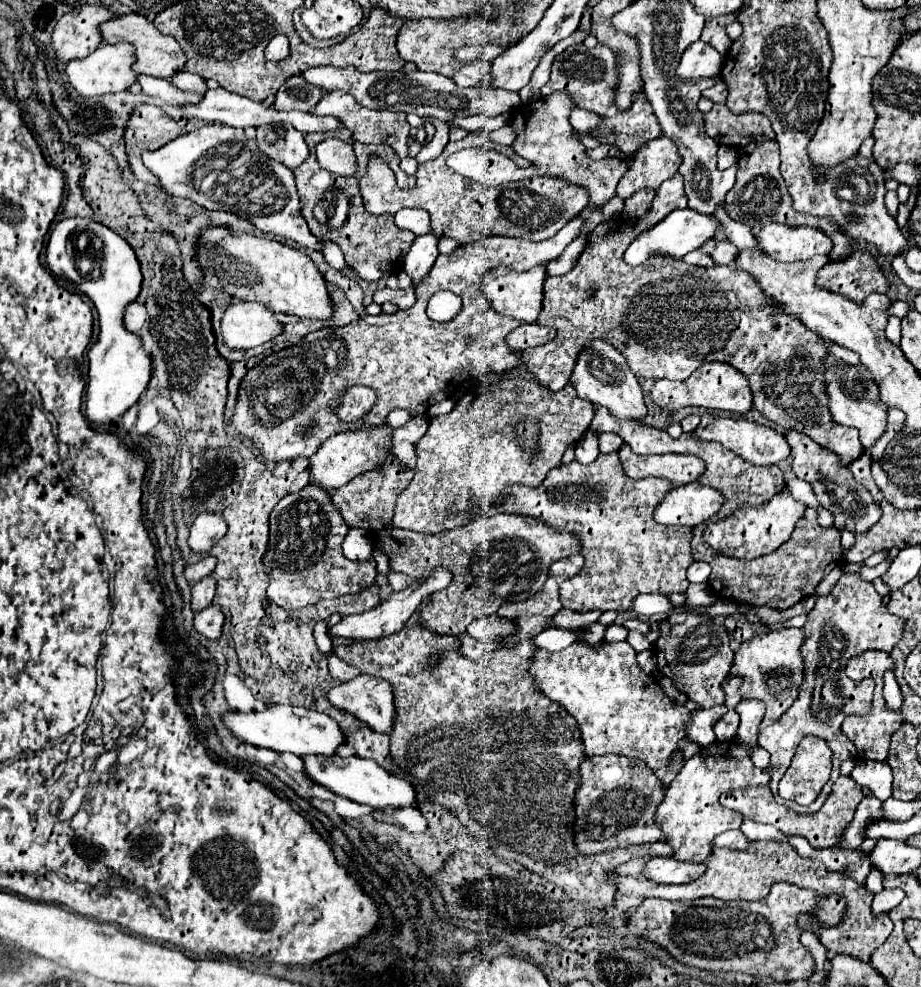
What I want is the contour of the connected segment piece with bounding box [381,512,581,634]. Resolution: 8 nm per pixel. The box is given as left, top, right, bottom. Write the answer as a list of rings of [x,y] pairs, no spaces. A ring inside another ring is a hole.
[[[493,514],[491,518],[481,518],[473,520],[471,524],[451,530],[451,532],[441,532],[439,536],[427,536],[411,530],[399,530],[399,528],[389,528],[381,532],[381,548],[389,556],[389,564],[393,570],[399,570],[407,574],[413,580],[421,580],[429,576],[429,572],[435,566],[445,566],[453,572],[453,582],[443,590],[435,592],[429,598],[429,604],[421,610],[419,624],[435,634],[461,634],[465,628],[487,614],[495,614],[505,602],[523,602],[535,596],[549,574],[549,566],[565,556],[579,554],[581,552],[581,540],[575,532],[559,532],[551,528],[547,522],[537,520],[533,516],[519,516],[519,514]]]

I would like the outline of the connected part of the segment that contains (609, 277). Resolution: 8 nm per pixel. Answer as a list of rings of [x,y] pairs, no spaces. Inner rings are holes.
[[[679,172],[673,178],[665,180],[655,190],[655,198],[649,210],[641,218],[625,220],[619,216],[615,218],[617,222],[615,230],[611,230],[609,234],[587,236],[587,246],[581,252],[573,270],[563,276],[549,276],[545,280],[543,310],[537,322],[543,326],[557,328],[557,336],[543,346],[527,348],[521,356],[525,368],[531,374],[535,374],[539,384],[543,384],[545,388],[561,390],[569,382],[575,356],[579,354],[583,344],[593,338],[603,338],[611,342],[625,356],[631,372],[637,378],[687,380],[691,372],[695,372],[705,362],[727,362],[749,378],[753,388],[753,404],[765,418],[769,418],[777,426],[799,430],[809,438],[813,438],[817,444],[831,448],[835,454],[843,456],[843,464],[851,464],[853,460],[857,460],[863,454],[859,432],[855,432],[855,428],[835,424],[831,420],[827,402],[829,398],[825,392],[825,378],[823,378],[825,368],[823,360],[827,358],[829,352],[827,340],[811,332],[797,318],[781,312],[775,300],[763,292],[763,288],[749,272],[733,266],[713,266],[713,268],[691,266],[671,256],[651,256],[641,266],[629,266],[623,260],[625,250],[637,236],[641,236],[651,226],[659,224],[663,216],[671,214],[677,208],[687,208],[683,176]],[[811,396],[815,396],[817,402],[815,410],[811,408],[813,402],[809,400]]]

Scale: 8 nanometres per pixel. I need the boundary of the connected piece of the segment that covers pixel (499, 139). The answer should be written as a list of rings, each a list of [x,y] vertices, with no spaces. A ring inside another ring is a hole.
[[[503,126],[501,130],[495,130],[491,132],[491,140],[497,142],[497,144],[505,144],[505,146],[511,146],[513,140],[515,140],[515,130],[511,126]]]

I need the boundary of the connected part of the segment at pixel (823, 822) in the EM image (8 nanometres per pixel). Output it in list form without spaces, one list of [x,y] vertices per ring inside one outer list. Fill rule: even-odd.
[[[839,776],[835,780],[833,792],[829,794],[823,808],[819,812],[815,812],[815,814],[797,814],[797,812],[789,810],[787,806],[777,804],[775,798],[771,796],[769,788],[759,788],[759,786],[747,788],[747,790],[725,792],[719,798],[721,805],[741,812],[745,818],[749,818],[753,822],[771,824],[777,830],[781,830],[785,836],[805,836],[813,848],[831,848],[831,846],[835,846],[841,840],[841,836],[843,836],[845,828],[849,826],[849,822],[853,820],[853,814],[855,814],[857,804],[861,800],[863,800],[861,786],[855,784],[855,780],[851,780],[851,776]]]

